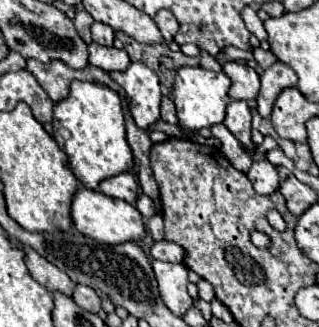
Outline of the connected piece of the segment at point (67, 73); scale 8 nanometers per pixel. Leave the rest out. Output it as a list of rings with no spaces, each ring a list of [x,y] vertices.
[[[28,60],[26,70],[36,76],[40,86],[46,90],[46,94],[54,102],[60,102],[60,100],[64,100],[68,96],[68,86],[70,86],[72,80],[90,80],[90,82],[106,84],[127,100],[125,91],[108,76],[108,72],[104,72],[102,68],[96,68],[96,66],[74,70],[74,68],[68,68],[66,64],[60,64],[60,62],[42,64],[38,60]]]

